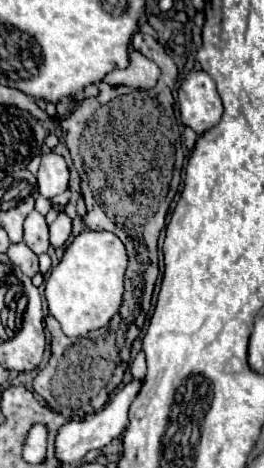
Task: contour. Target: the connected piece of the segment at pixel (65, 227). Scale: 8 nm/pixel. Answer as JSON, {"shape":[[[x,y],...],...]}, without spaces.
{"shape":[[[61,213],[51,225],[49,225],[49,241],[53,249],[59,249],[67,243],[67,239],[71,237],[71,219]]]}

